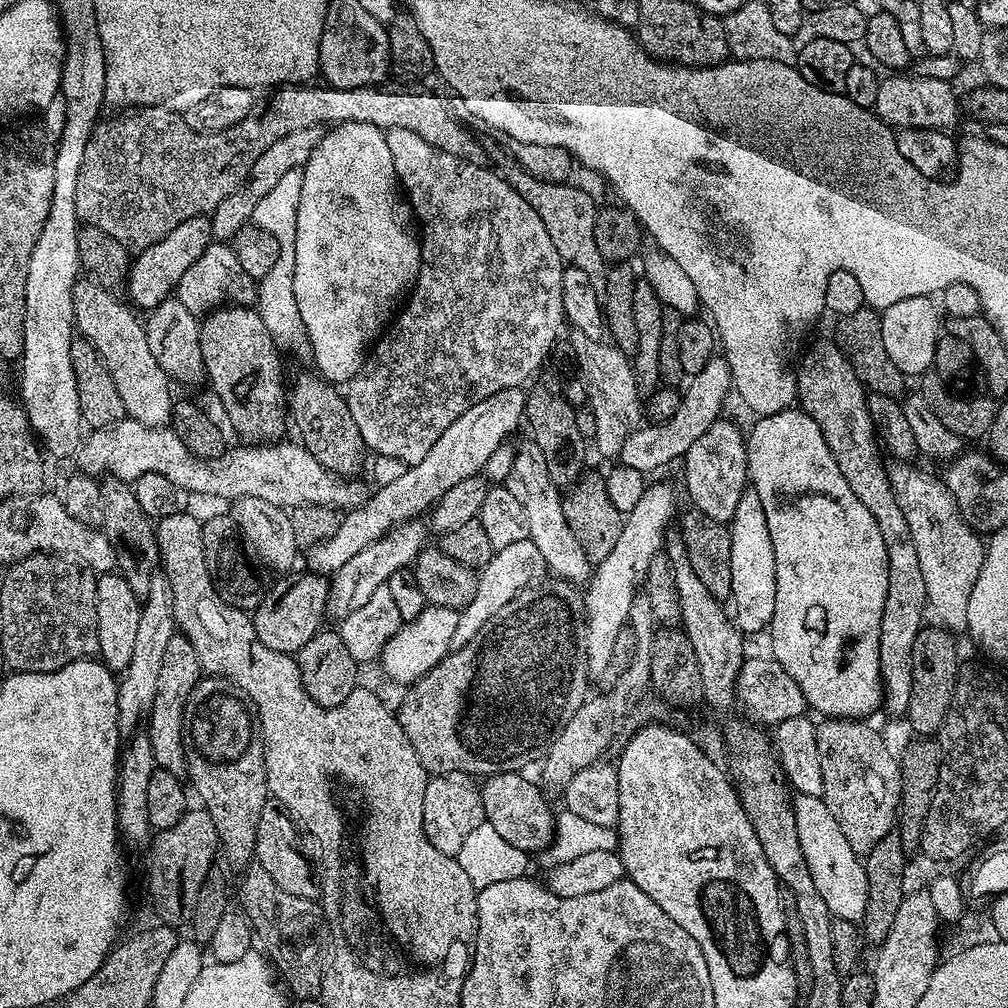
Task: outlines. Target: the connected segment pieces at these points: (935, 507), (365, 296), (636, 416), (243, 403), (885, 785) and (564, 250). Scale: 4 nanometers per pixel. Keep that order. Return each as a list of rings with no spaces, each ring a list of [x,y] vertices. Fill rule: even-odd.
[[[896,462],[888,468],[888,477],[892,483],[894,494],[898,498],[898,506],[902,506],[902,514],[910,526],[910,535],[914,538],[914,550],[918,550],[918,563],[922,566],[922,578],[926,581],[926,598],[931,615],[936,615],[943,627],[953,633],[960,634],[968,627],[967,611],[970,610],[970,592],[978,582],[978,576],[984,565],[985,541],[981,533],[971,528],[962,518],[956,505],[956,499],[939,475],[927,472],[924,468],[912,468],[911,463]]]
[[[346,122],[335,125],[321,140],[312,157],[303,166],[301,200],[298,202],[298,222],[296,226],[296,249],[294,250],[294,278],[290,281],[294,298],[298,302],[298,314],[302,314],[304,332],[308,335],[311,359],[316,359],[315,371],[323,379],[337,385],[347,385],[358,374],[364,364],[374,341],[385,331],[386,325],[397,315],[402,301],[413,291],[416,276],[420,272],[421,237],[418,224],[414,219],[412,205],[408,203],[405,193],[396,179],[394,158],[390,158],[390,146],[386,146],[385,129],[370,126],[366,122]]]
[[[573,331],[571,335],[576,364],[584,375],[582,383],[586,404],[592,408],[597,426],[594,445],[604,456],[619,457],[624,451],[626,438],[630,438],[632,431],[642,424],[642,397],[636,385],[632,360],[629,353],[609,346],[604,340],[591,340],[578,331]]]
[[[220,306],[215,310],[209,311],[207,315],[199,321],[200,323],[200,340],[201,340],[201,358],[204,363],[203,375],[208,376],[208,380],[212,383],[212,388],[216,391],[216,396],[220,399],[220,404],[224,407],[224,412],[228,415],[228,424],[241,436],[241,441],[247,442],[252,446],[268,446],[273,442],[279,441],[280,436],[284,432],[284,427],[289,427],[290,413],[288,410],[288,388],[286,380],[284,384],[284,368],[280,362],[281,349],[278,347],[276,339],[270,334],[270,330],[266,330],[266,322],[262,322],[259,311],[252,306]]]
[[[828,718],[816,724],[816,741],[822,766],[823,800],[830,806],[830,814],[838,818],[846,842],[857,854],[867,854],[875,844],[882,842],[886,834],[897,827],[900,808],[900,761],[888,749],[888,744],[868,725],[856,718]]]
[[[512,158],[502,161],[498,165],[498,171],[511,188],[518,190],[518,194],[522,194],[522,198],[526,198],[530,206],[534,206],[538,218],[542,218],[542,226],[546,226],[546,234],[550,234],[550,242],[554,242],[554,250],[558,250],[565,265],[584,271],[590,282],[594,282],[594,290],[603,294],[609,265],[602,258],[602,250],[598,250],[598,241],[594,238],[598,205],[591,200],[589,194],[576,188],[571,182],[556,183],[535,177]]]

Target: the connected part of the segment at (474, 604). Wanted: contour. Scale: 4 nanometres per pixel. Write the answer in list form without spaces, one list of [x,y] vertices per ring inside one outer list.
[[[530,539],[514,542],[513,545],[497,549],[487,566],[479,571],[477,577],[479,584],[474,598],[459,611],[460,616],[457,629],[454,630],[451,638],[450,650],[456,651],[462,646],[466,646],[490,618],[498,614],[498,611],[508,605],[518,593],[539,583],[547,575],[547,572],[548,567],[542,552]]]

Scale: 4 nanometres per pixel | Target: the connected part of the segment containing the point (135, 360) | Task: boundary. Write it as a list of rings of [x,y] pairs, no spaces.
[[[81,279],[72,294],[75,327],[79,335],[92,343],[110,378],[114,378],[127,419],[137,420],[151,428],[169,427],[174,403],[172,388],[168,385],[170,377],[150,354],[147,330],[141,317],[136,317],[137,313],[123,299],[120,301],[111,296],[105,285],[88,280]]]

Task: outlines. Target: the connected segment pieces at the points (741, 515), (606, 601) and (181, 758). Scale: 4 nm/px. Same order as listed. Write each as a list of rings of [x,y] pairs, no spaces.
[[[746,490],[742,498],[738,498],[738,507],[734,510],[730,534],[730,586],[732,594],[731,603],[736,603],[734,608],[734,623],[745,637],[751,638],[755,632],[760,632],[771,625],[774,618],[774,598],[778,594],[778,578],[776,577],[776,563],[774,562],[774,546],[770,542],[770,526],[766,526],[766,512],[762,510],[762,502],[758,494]]]
[[[649,483],[645,487],[638,506],[624,516],[622,534],[614,550],[604,560],[595,565],[587,583],[584,597],[584,615],[588,617],[586,630],[586,654],[588,655],[588,675],[598,678],[610,663],[610,654],[620,631],[629,623],[632,603],[638,600],[638,585],[643,581],[650,562],[665,547],[666,537],[677,519],[676,492],[668,484]]]
[[[175,635],[166,645],[166,655],[162,658],[162,670],[158,674],[158,690],[154,694],[152,710],[146,720],[146,734],[150,738],[152,753],[157,768],[183,777],[188,770],[188,759],[184,753],[184,711],[190,694],[202,679],[202,669],[190,638]]]

